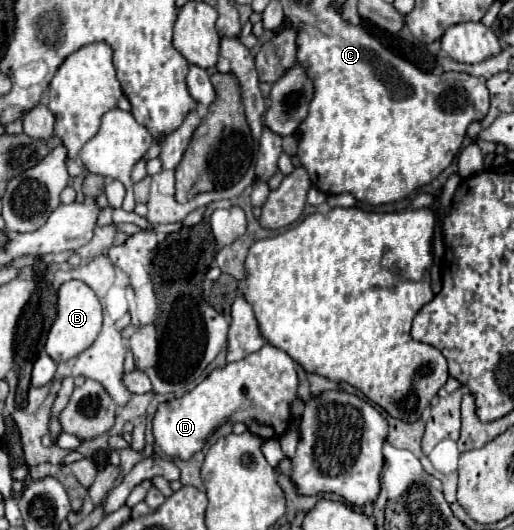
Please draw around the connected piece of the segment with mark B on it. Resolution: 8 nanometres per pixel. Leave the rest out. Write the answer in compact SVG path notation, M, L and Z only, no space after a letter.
M69 280L61 284L59 288L59 304L57 304L57 318L49 330L45 350L55 362L65 362L77 354L81 354L85 348L93 344L101 330L101 302L97 294L81 280Z

